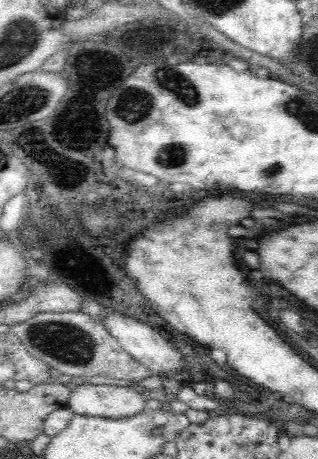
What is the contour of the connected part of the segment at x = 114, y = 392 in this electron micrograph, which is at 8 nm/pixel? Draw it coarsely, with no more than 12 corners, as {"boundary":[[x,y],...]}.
{"boundary":[[83,385],[74,415],[124,420],[147,400],[127,387]]}

